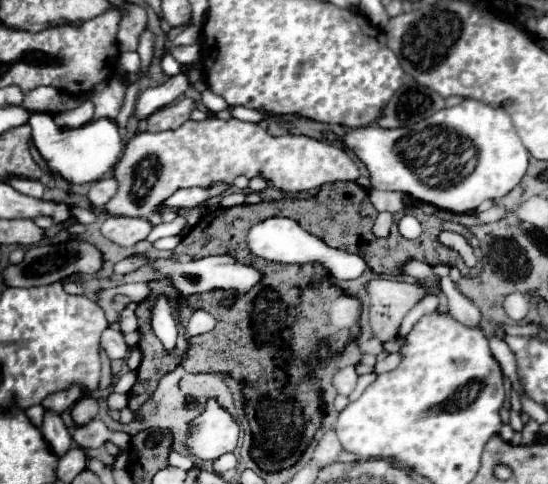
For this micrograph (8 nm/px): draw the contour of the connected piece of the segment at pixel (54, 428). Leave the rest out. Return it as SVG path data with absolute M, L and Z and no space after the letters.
M45 413L41 433L43 433L43 439L45 439L47 447L57 457L61 457L61 455L65 455L69 451L73 439L71 439L71 433L67 431L67 427L63 425L61 417L53 417L53 413Z

